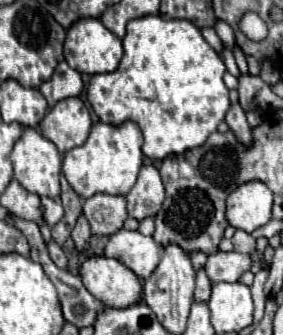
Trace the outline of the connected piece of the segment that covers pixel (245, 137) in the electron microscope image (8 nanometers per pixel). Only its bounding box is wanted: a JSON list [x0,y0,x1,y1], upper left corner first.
[226,105,252,149]

